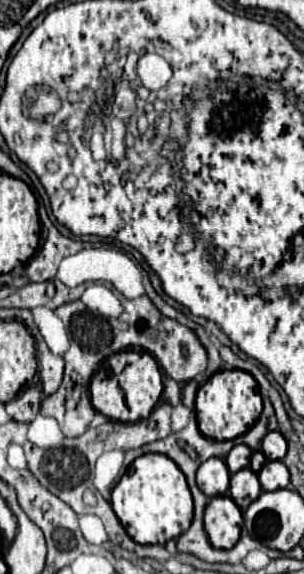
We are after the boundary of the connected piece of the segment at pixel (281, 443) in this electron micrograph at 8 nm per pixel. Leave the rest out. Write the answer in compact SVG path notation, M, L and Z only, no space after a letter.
M278 430L268 432L266 438L262 440L262 452L268 460L282 460L286 456L286 450L288 450L286 438Z

